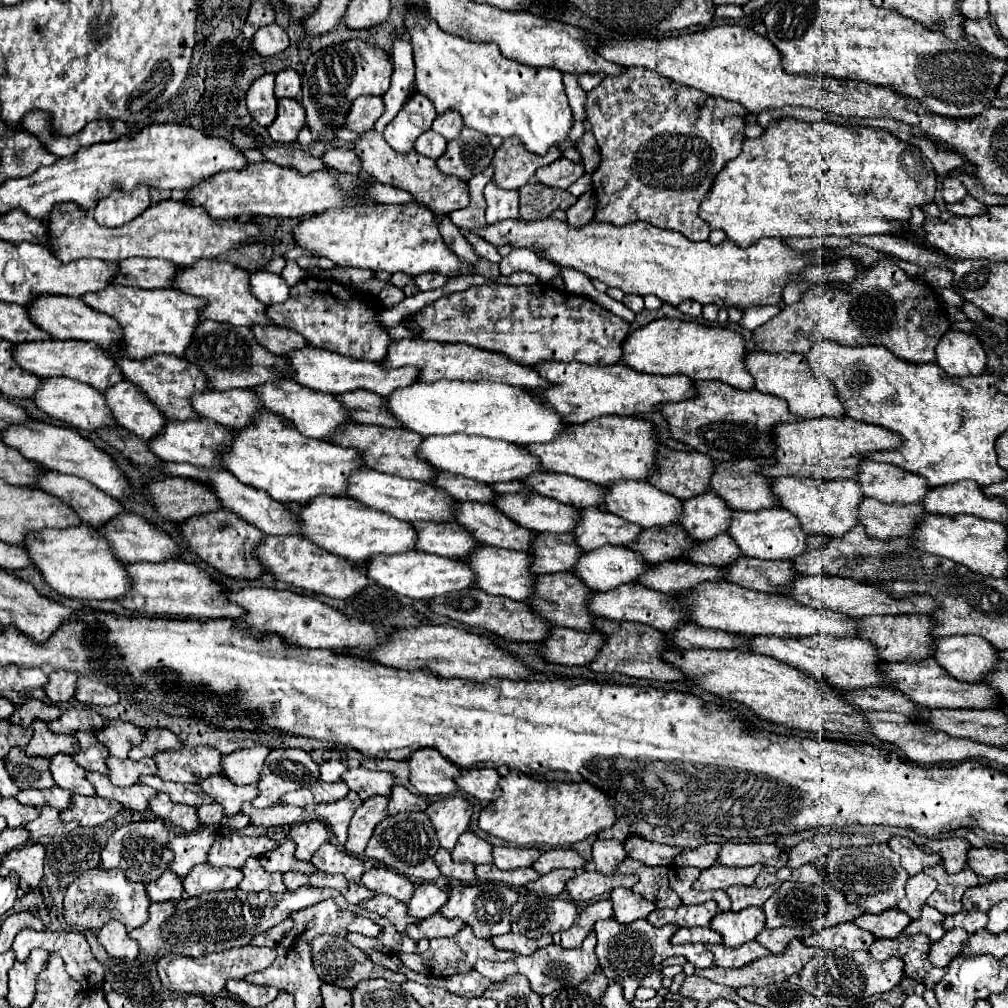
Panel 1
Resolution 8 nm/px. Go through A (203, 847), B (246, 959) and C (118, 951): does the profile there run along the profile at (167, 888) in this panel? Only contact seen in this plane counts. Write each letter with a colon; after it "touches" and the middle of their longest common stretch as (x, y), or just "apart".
A: touches (175, 873)
B: apart
C: apart

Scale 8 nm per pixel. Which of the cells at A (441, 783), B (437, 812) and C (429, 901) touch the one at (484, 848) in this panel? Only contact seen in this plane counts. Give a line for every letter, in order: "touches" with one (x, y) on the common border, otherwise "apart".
A: apart
B: touches (459, 837)
C: apart

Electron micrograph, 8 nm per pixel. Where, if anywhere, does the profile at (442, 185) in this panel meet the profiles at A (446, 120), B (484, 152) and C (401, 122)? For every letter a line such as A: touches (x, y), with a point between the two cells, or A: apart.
A: apart
B: touches (449, 174)
C: touches (392, 147)

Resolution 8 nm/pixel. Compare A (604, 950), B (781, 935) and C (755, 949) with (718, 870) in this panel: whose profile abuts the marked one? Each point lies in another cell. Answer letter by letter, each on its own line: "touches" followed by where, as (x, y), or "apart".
A: apart
B: apart
C: apart

